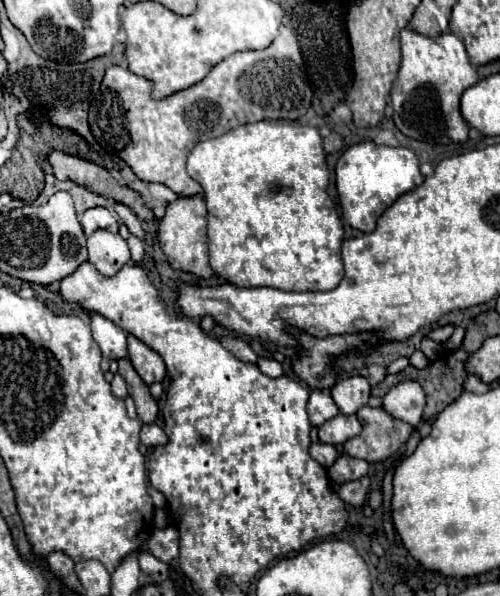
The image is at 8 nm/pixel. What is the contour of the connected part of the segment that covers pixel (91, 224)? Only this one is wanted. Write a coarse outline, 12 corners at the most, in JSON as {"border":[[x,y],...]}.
{"border":[[103,206],[85,210],[81,226],[87,236],[105,228],[119,230],[117,220]]}

